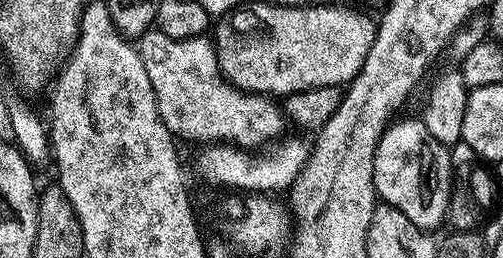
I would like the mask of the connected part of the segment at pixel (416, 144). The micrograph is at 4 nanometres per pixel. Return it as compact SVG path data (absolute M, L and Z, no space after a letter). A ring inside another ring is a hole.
M416 116L409 117L406 121L394 120L386 128L385 134L379 139L375 151L375 187L378 198L384 204L395 207L411 219L420 229L433 231L437 224L445 221L445 212L449 202L449 191L453 186L453 168L449 165L449 149L427 131L427 127Z

